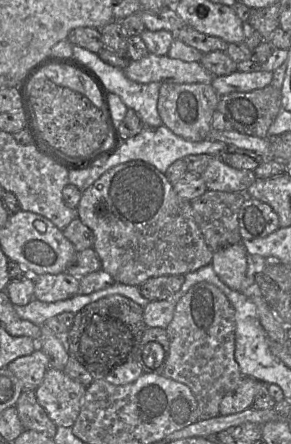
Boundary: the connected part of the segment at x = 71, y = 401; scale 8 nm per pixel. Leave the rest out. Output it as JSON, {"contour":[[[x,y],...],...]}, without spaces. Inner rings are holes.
{"contour":[[[49,368],[35,393],[39,404],[57,427],[72,428],[79,415],[86,388],[63,370]]]}

